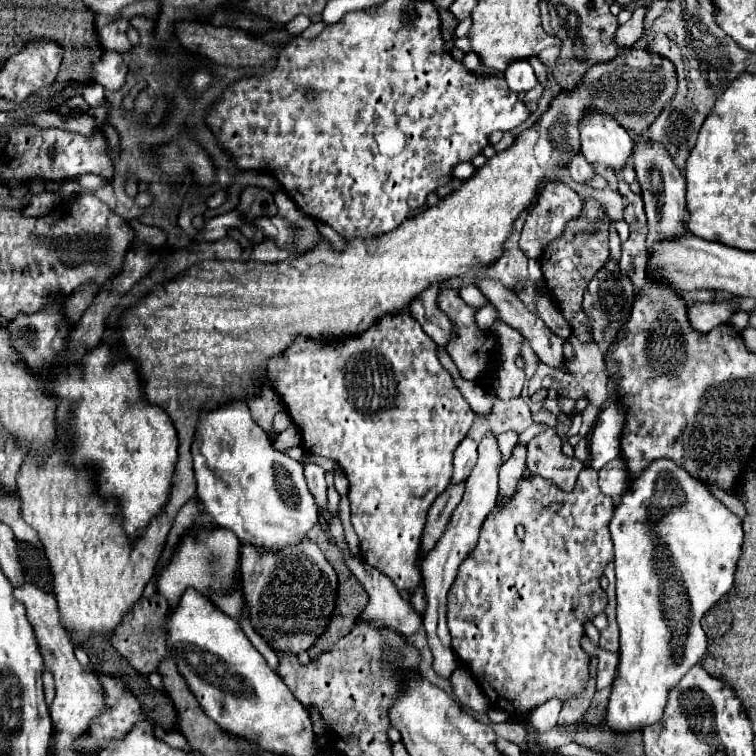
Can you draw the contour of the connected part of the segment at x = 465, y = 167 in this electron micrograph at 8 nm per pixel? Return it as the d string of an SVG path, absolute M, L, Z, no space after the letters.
M461 161L461 163L457 163L457 167L451 169L451 177L457 177L461 181L469 179L473 173L475 173L475 167L469 161Z

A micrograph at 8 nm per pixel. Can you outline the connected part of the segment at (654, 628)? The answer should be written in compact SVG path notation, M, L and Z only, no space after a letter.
M655 459L629 487L629 491L621 497L619 505L615 507L615 515L611 519L611 537L613 537L613 545L615 545L615 573L617 573L617 623L619 623L619 631L621 631L621 639L619 639L619 667L617 667L617 677L609 695L609 703L607 703L607 711L605 711L605 719L609 723L609 727L613 727L615 731L627 733L633 729L641 729L643 725L651 725L661 721L665 703L667 703L667 693L671 687L675 687L679 683L679 679L693 667L697 665L707 649L707 635L701 629L701 617L705 615L705 611L709 607L713 607L713 603L717 603L717 599L721 599L725 593L729 593L729 589L733 587L733 577L735 577L735 567L737 567L737 559L741 555L741 543L743 543L743 527L741 527L741 519L731 513L721 501L717 501L711 491L699 483L699 479L691 477L683 467L675 465L671 459Z

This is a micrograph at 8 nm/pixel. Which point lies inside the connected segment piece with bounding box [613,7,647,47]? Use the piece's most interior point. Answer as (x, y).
(627, 34)

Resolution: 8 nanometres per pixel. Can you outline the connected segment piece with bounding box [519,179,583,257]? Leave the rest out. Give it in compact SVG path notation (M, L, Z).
M557 179L549 181L541 189L537 205L527 215L527 221L525 221L525 227L523 227L523 233L521 233L521 241L519 241L521 251L527 257L539 257L543 253L543 247L549 243L549 239L555 239L557 235L561 235L565 223L569 219L575 219L581 213L581 205L583 205L581 197L569 185L565 185L563 181L557 181Z

